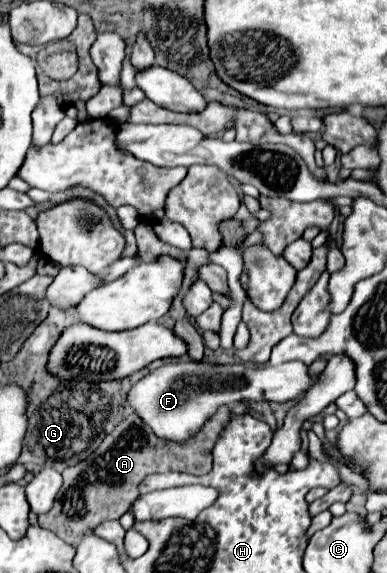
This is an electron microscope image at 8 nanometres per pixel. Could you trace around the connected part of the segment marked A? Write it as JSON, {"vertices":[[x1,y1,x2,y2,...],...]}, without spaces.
{"vertices":[[220,408,216,416,202,428,202,432,188,442,176,444,154,436,154,432,136,416,124,418,102,444,84,462,70,466,62,472,64,484,54,500,50,512,38,516,38,524,46,530,58,534,64,542,74,544,86,532,94,530,106,520,118,520,130,510,132,502,138,498,138,484,154,472,188,472,188,474,208,474,212,468,212,448,220,438,220,430,226,428,230,420,230,408]]}

